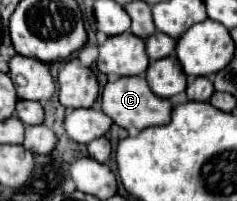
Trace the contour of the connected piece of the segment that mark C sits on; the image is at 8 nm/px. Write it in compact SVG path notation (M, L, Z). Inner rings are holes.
M125 76L115 82L107 82L107 86L103 88L103 94L101 94L101 108L121 128L143 130L149 126L167 124L171 120L173 104L171 104L171 100L163 100L163 98L155 96L143 76Z

